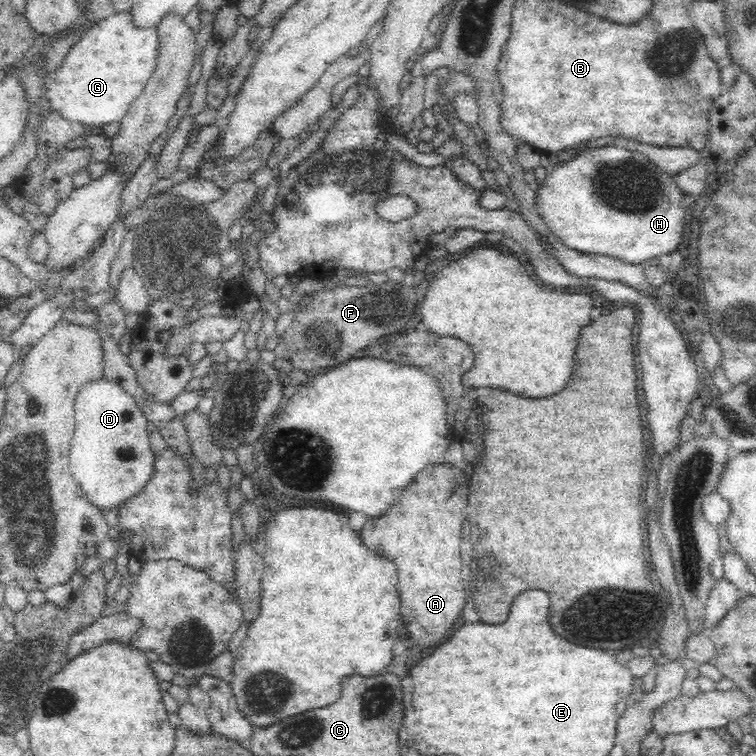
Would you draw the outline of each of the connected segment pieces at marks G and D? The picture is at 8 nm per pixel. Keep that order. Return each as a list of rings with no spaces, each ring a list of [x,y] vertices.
[[[118,10],[114,14],[99,20],[81,39],[74,44],[63,61],[62,67],[49,75],[46,80],[46,97],[52,108],[60,111],[65,118],[80,122],[82,125],[102,128],[120,120],[130,109],[131,103],[140,97],[148,80],[152,77],[157,66],[160,41],[158,27],[138,25],[134,19],[134,11]]]
[[[106,377],[80,390],[79,396],[76,396],[74,410],[75,430],[70,448],[72,473],[94,506],[98,508],[122,507],[126,498],[142,490],[154,472],[155,458],[149,447],[147,420],[134,397],[131,397],[119,383],[110,381]]]

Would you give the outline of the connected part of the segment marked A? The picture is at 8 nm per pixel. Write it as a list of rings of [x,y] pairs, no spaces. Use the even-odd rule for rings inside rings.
[[[438,464],[430,466],[424,472],[420,472],[400,494],[396,506],[380,516],[370,518],[363,526],[361,538],[367,548],[372,548],[378,554],[388,556],[396,568],[398,568],[398,595],[401,603],[400,618],[404,622],[407,631],[410,633],[413,642],[422,648],[438,646],[448,632],[454,628],[454,624],[460,620],[468,590],[462,576],[462,522],[464,522],[464,510],[468,502],[468,484],[466,476],[458,466],[452,464]]]

